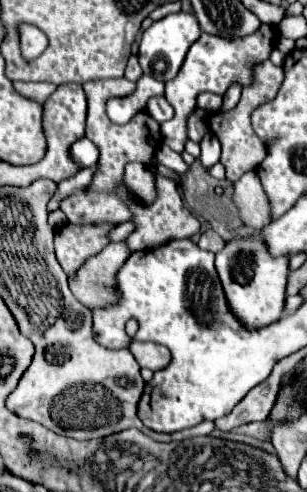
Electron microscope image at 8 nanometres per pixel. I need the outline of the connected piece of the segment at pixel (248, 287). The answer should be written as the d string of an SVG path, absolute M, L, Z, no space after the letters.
M259 236L233 238L225 242L225 248L215 254L215 268L219 272L221 284L225 288L227 302L231 310L239 316L239 320L249 328L261 328L281 318L285 308L285 284L289 274L289 258L287 256L269 256L265 242Z

